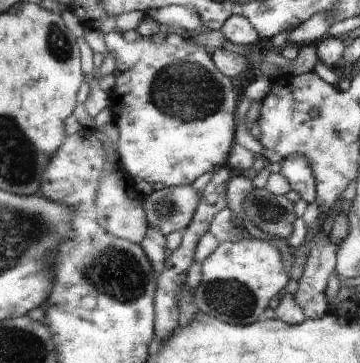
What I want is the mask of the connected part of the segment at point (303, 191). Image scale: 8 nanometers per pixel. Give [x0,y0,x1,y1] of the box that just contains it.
[281,154,317,204]

